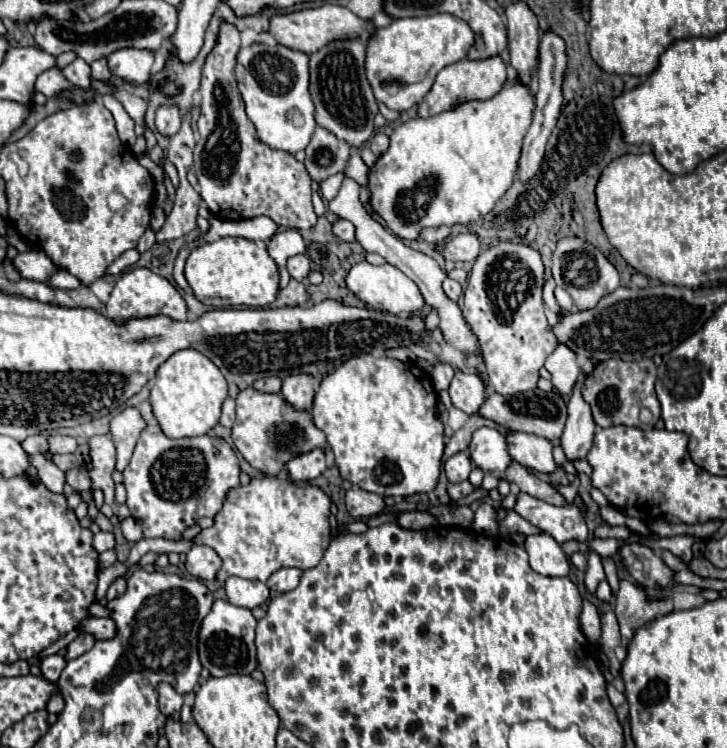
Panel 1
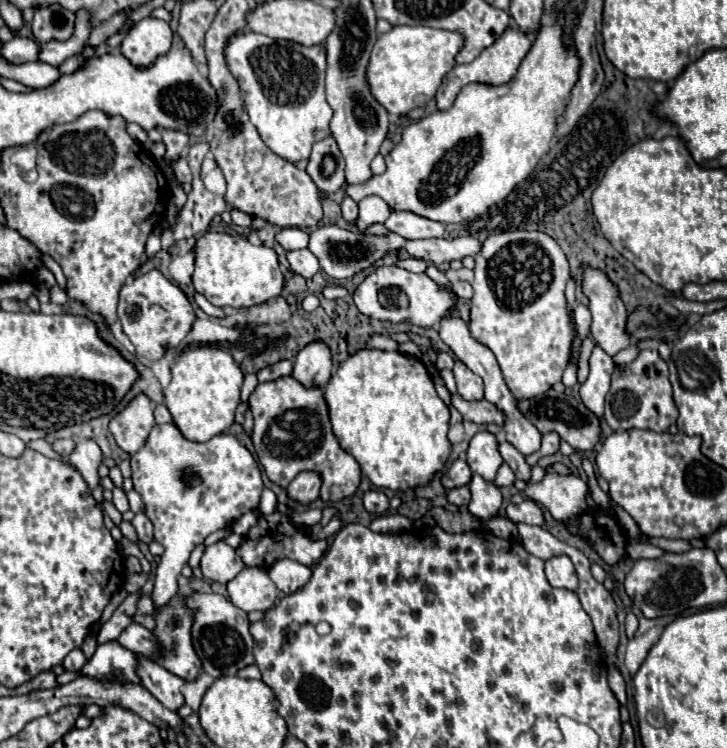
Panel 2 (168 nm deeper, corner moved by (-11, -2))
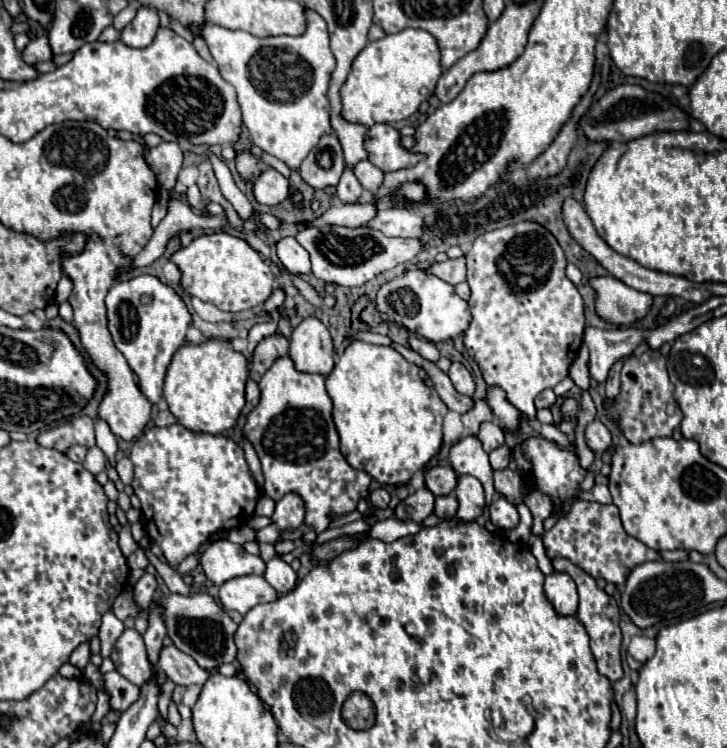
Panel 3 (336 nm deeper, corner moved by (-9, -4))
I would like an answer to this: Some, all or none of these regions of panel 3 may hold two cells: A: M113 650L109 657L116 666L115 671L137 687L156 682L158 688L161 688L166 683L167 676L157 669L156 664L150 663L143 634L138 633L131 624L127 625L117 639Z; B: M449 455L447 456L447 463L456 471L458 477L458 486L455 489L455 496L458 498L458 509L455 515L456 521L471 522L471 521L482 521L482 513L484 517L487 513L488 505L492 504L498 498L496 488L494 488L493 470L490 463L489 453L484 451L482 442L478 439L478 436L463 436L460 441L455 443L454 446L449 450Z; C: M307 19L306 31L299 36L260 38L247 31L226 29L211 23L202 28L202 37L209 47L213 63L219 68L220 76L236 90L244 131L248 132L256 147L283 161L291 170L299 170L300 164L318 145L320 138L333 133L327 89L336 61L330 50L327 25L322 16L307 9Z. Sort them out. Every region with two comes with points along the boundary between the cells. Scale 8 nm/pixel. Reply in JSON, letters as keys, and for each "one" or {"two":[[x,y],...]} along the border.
{"A":"one","B":{"two":[[459,476],[461,474],[471,474],[481,484],[484,491],[484,499],[488,504]]},"C":"one"}

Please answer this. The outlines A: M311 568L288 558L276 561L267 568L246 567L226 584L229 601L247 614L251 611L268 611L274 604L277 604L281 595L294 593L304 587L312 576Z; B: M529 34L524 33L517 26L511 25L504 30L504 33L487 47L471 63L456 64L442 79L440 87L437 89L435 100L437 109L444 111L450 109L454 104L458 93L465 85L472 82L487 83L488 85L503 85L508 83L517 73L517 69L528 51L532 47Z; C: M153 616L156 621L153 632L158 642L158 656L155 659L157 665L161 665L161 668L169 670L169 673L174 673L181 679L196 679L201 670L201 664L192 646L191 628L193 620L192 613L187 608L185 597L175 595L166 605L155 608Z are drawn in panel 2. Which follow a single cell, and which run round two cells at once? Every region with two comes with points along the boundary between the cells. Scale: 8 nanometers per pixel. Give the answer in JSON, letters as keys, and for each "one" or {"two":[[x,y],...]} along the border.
{"A":{"two":[[266,568],[265,570],[269,578],[280,595]]},"B":"one","C":"one"}

